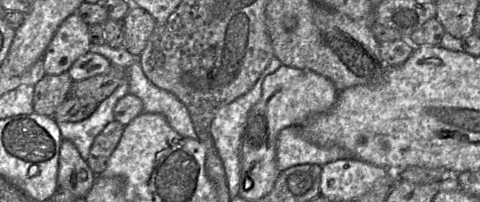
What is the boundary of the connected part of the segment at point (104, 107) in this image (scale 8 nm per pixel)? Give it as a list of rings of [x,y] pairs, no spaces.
[[[125,78],[108,98],[98,104],[97,109],[88,118],[80,122],[56,122],[62,138],[71,141],[85,161],[96,136],[106,125],[115,120],[114,107],[117,102],[127,94],[129,94],[129,84]]]

